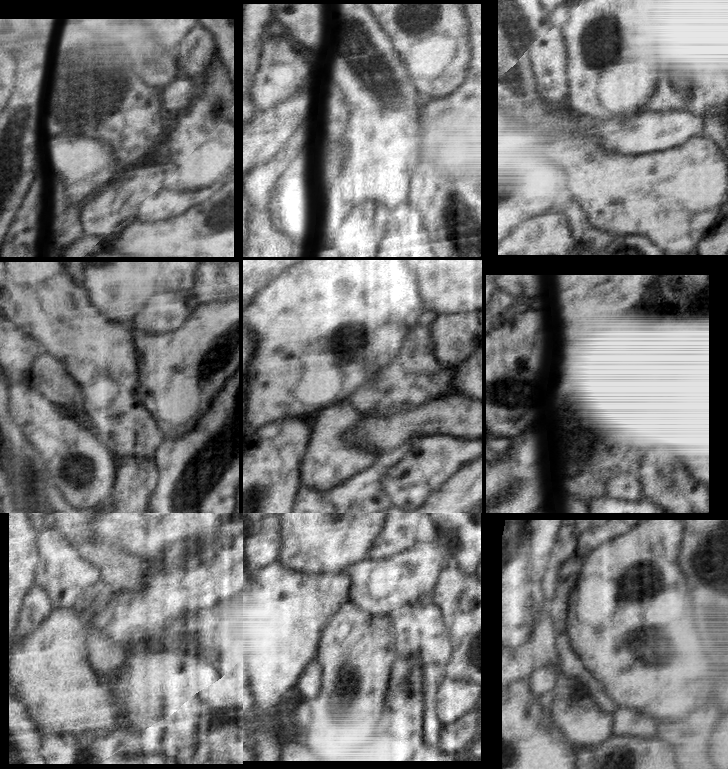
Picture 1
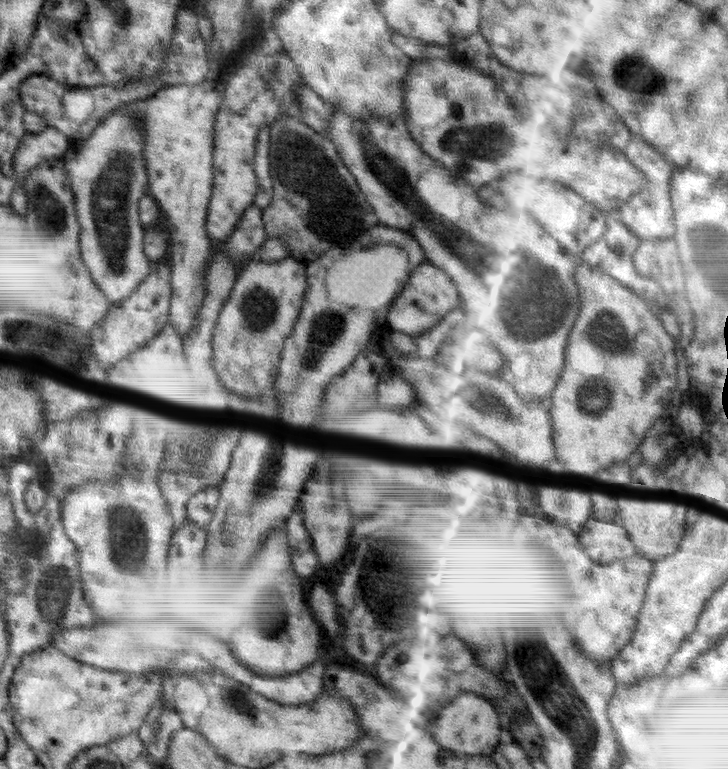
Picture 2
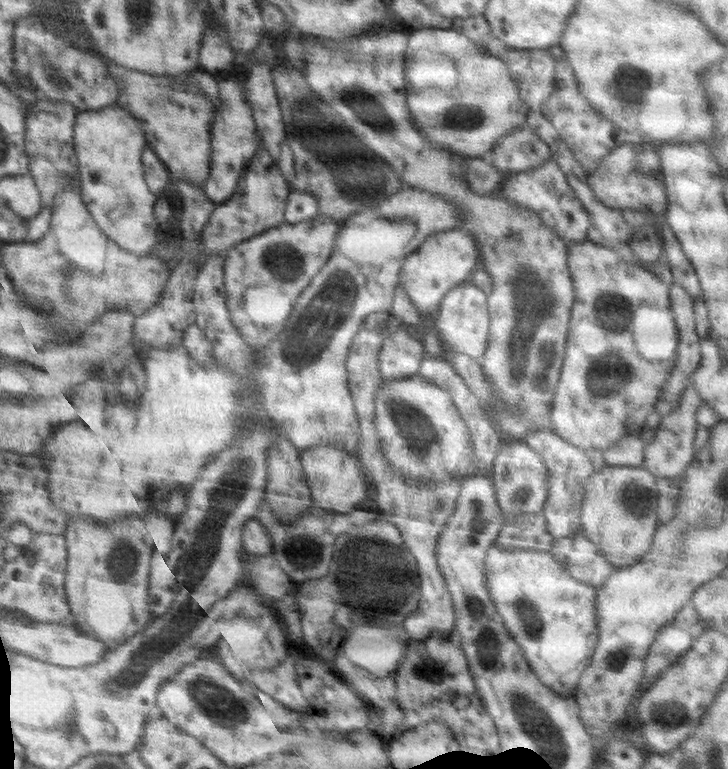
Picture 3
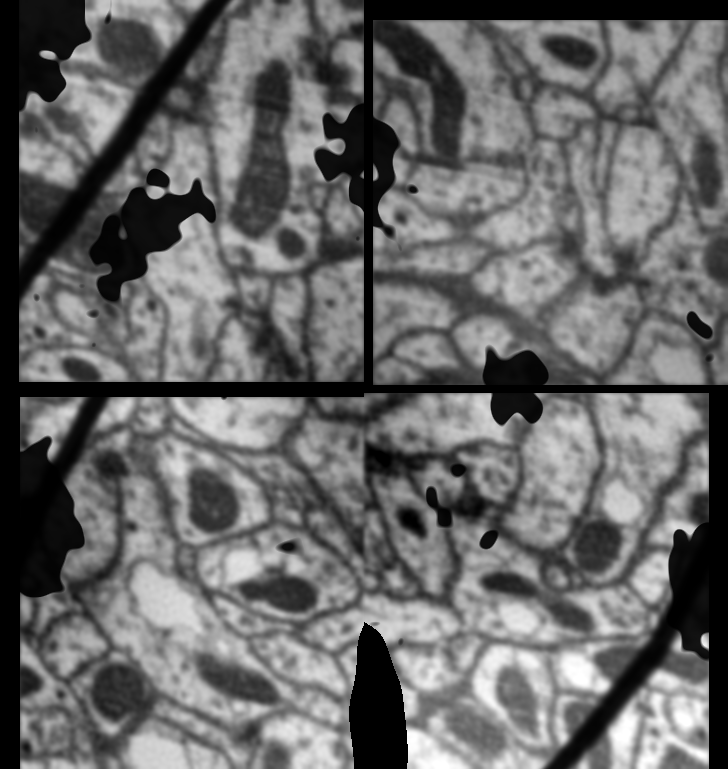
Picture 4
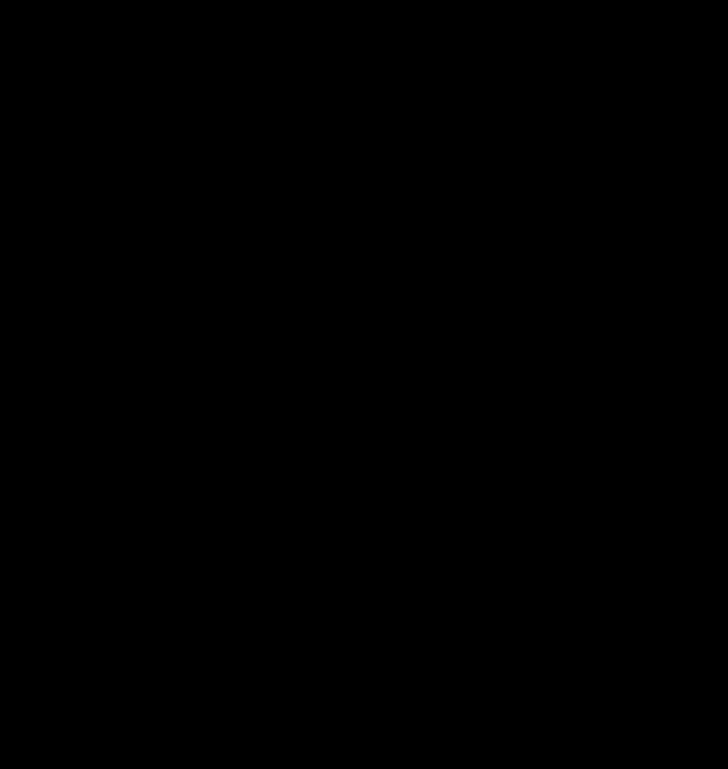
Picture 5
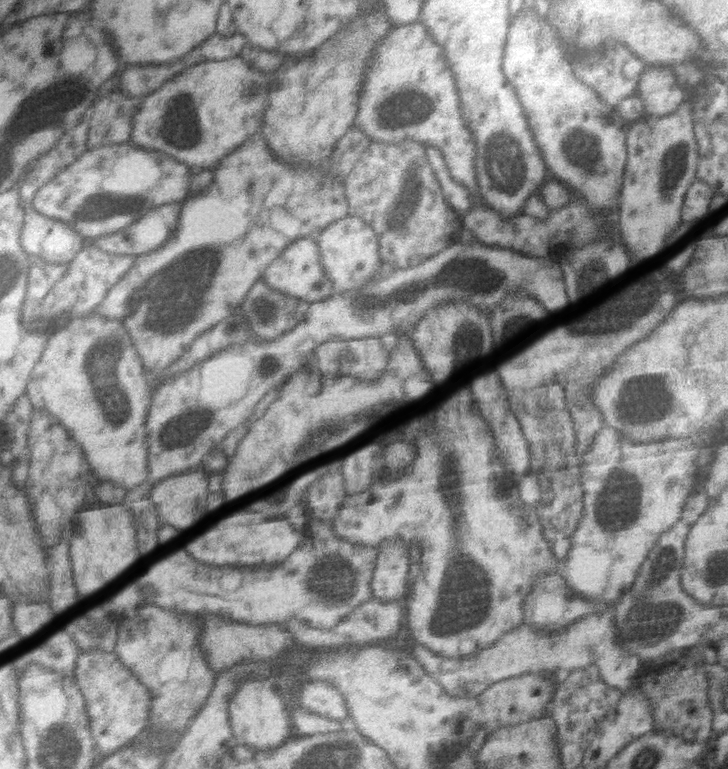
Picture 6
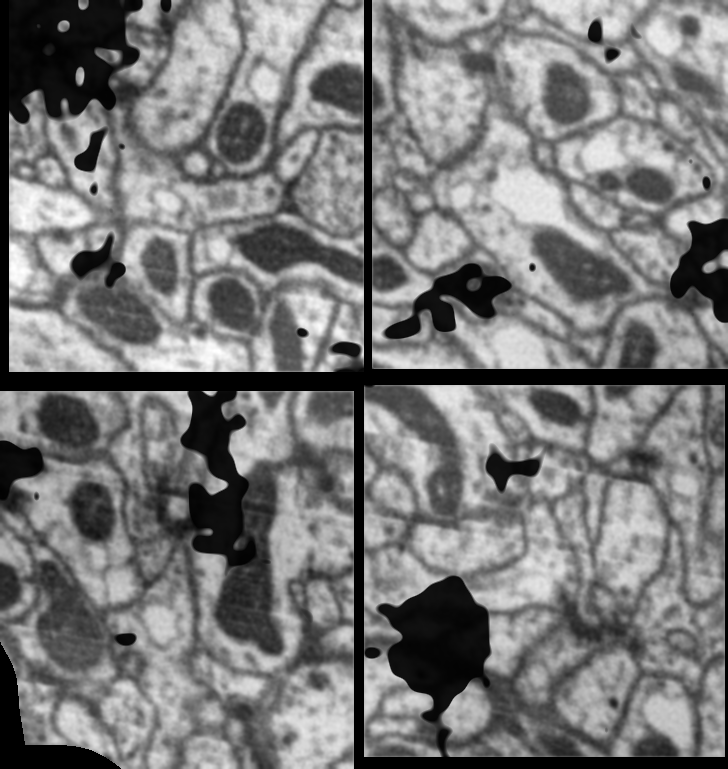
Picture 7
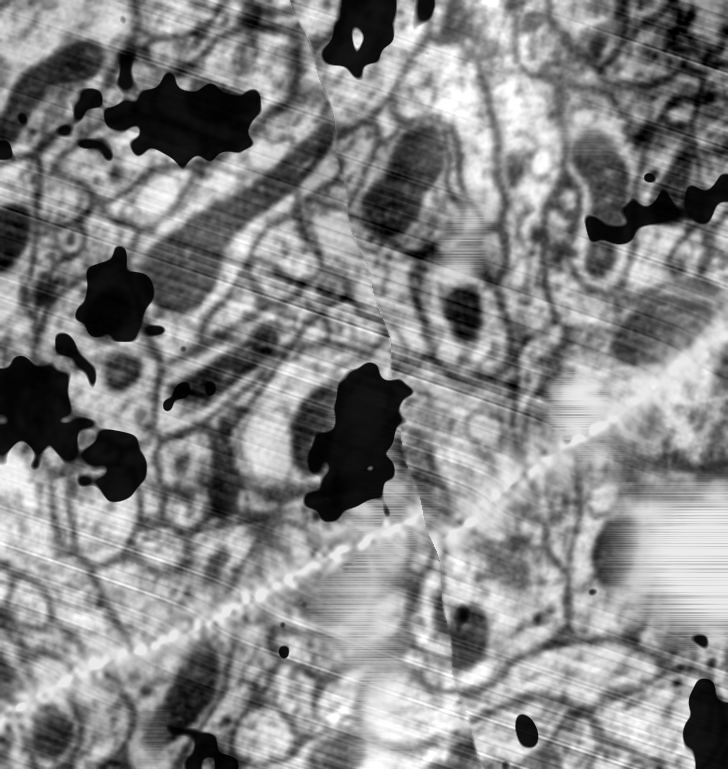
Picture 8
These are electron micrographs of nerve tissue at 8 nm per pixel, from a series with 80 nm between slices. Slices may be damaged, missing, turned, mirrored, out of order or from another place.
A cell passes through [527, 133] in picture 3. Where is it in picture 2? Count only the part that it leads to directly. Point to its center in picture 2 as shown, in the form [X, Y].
[608, 181]

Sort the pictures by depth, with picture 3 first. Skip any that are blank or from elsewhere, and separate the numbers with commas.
3, 1, 2, 8, 6, 7, 4

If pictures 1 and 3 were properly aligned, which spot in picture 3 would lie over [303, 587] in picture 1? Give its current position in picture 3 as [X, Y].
[169, 80]

